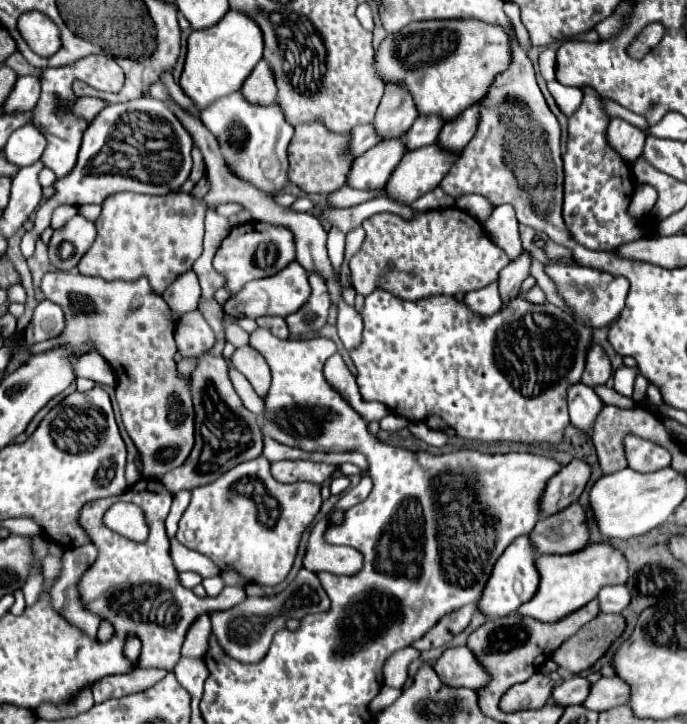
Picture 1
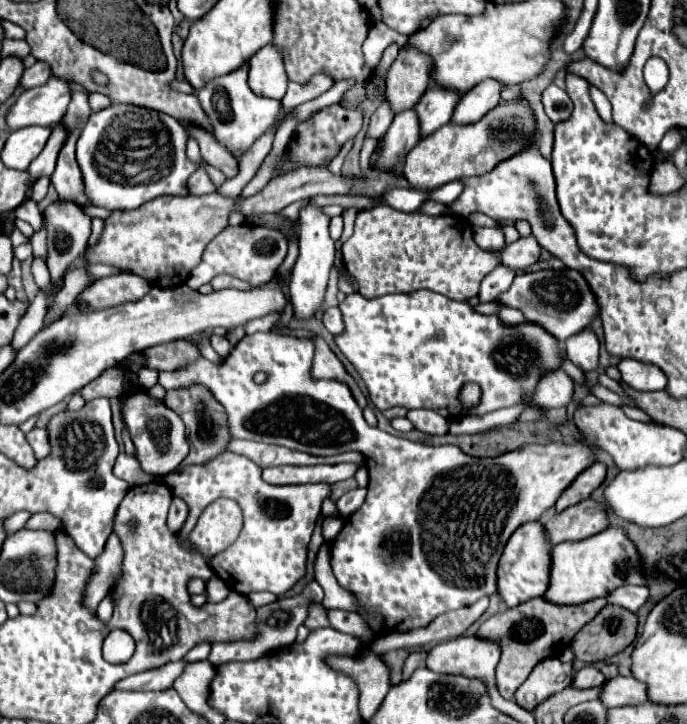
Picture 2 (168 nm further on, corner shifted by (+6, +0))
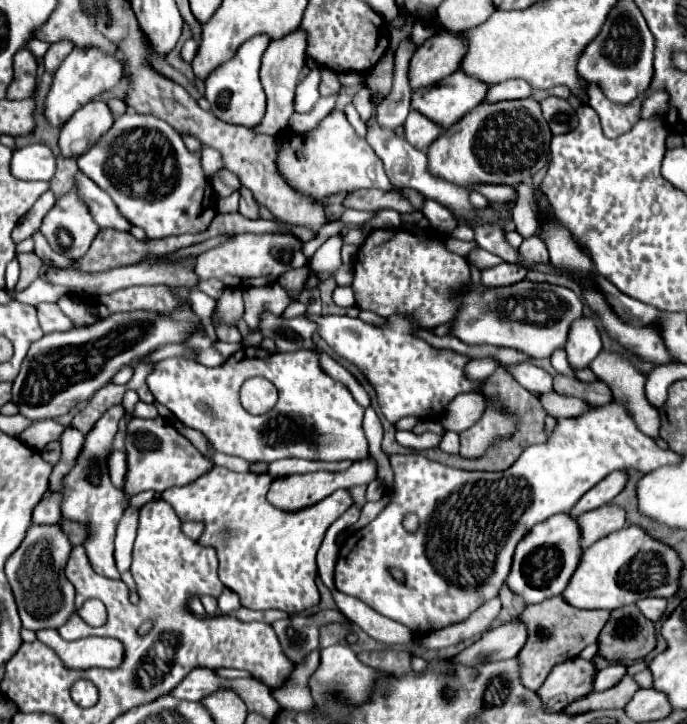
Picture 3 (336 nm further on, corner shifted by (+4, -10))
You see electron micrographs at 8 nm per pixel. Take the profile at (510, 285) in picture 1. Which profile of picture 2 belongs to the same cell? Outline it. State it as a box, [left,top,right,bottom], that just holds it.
[500,236,540,272]

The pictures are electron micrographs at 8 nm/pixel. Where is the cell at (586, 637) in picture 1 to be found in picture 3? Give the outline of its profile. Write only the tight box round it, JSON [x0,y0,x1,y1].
[598,604,656,662]

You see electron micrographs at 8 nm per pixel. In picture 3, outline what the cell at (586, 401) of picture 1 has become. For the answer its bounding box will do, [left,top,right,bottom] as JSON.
[500,362,552,396]

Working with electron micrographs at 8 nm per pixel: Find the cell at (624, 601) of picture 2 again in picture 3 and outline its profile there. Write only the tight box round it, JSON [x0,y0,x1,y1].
[638,598,668,622]

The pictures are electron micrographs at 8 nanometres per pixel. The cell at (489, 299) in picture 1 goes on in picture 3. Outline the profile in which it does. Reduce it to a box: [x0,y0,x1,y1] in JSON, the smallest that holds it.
[482,262,526,288]

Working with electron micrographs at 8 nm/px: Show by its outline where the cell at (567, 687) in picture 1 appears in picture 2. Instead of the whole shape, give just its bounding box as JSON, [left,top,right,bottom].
[572,666,604,690]

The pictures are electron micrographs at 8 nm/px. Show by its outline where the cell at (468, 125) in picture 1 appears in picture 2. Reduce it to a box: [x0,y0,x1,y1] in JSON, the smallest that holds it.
[450,80,504,126]

